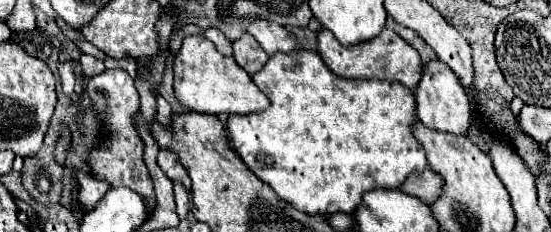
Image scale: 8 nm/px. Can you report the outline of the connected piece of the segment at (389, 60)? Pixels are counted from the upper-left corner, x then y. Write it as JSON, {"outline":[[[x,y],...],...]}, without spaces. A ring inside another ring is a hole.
{"outline":[[[387,27],[375,39],[363,41],[363,43],[351,45],[351,47],[343,47],[333,37],[331,31],[323,29],[319,33],[319,55],[321,55],[323,63],[327,63],[327,67],[335,75],[347,77],[347,79],[389,79],[389,81],[399,81],[407,89],[415,91],[415,87],[423,75],[423,61],[421,61],[419,53],[405,39],[401,39],[395,31],[391,31]]]}

